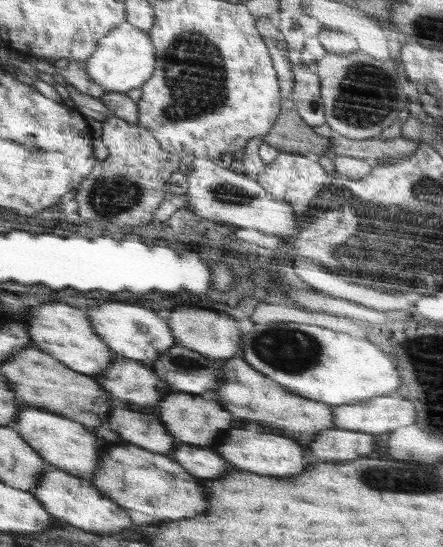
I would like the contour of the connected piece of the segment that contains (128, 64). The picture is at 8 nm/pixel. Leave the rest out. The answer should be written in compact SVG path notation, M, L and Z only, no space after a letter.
M130 22L124 23L101 40L101 46L96 54L90 57L87 65L92 80L102 84L107 91L128 92L142 88L157 73L156 44L149 31Z

